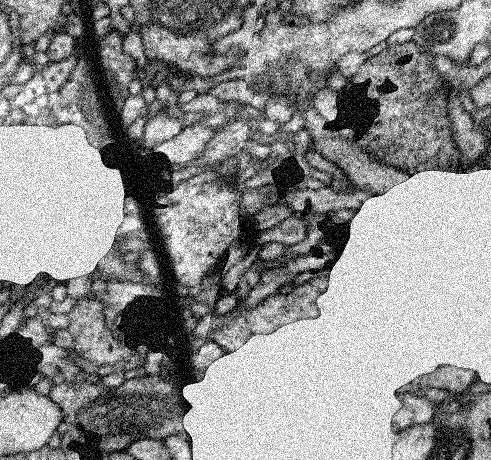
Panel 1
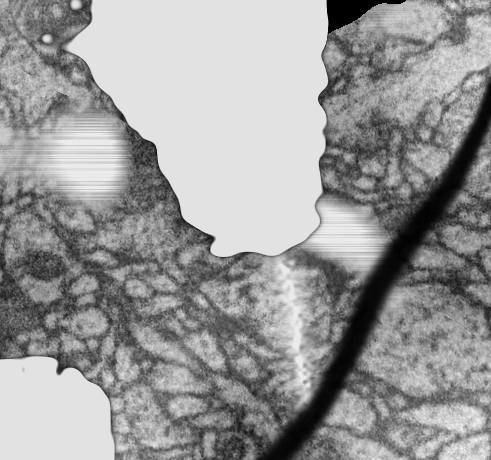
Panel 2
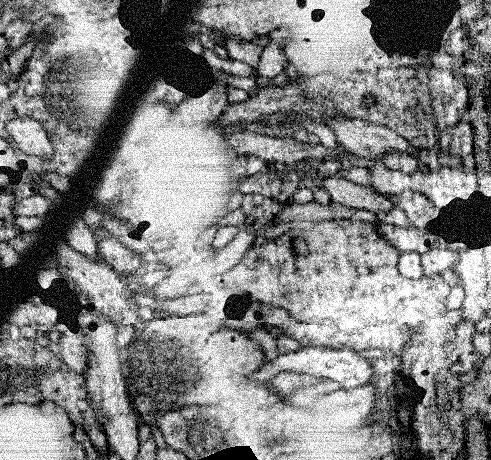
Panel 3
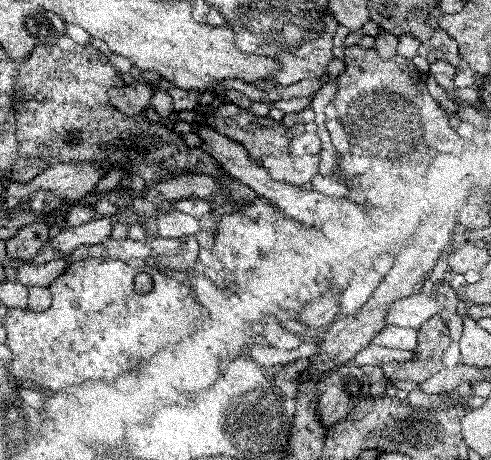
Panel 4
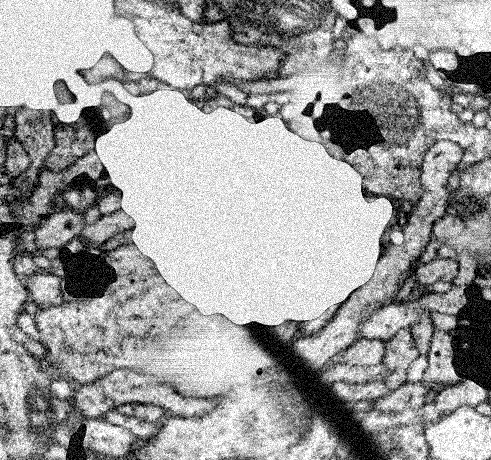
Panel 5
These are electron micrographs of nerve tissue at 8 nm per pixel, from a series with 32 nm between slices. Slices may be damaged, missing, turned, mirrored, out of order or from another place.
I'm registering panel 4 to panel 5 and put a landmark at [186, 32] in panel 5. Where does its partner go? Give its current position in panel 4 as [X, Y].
[195, 36]

